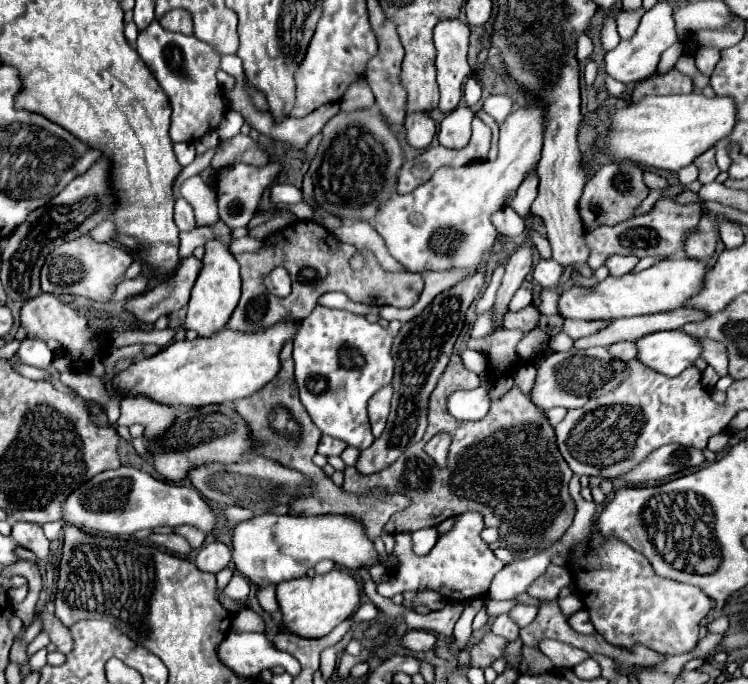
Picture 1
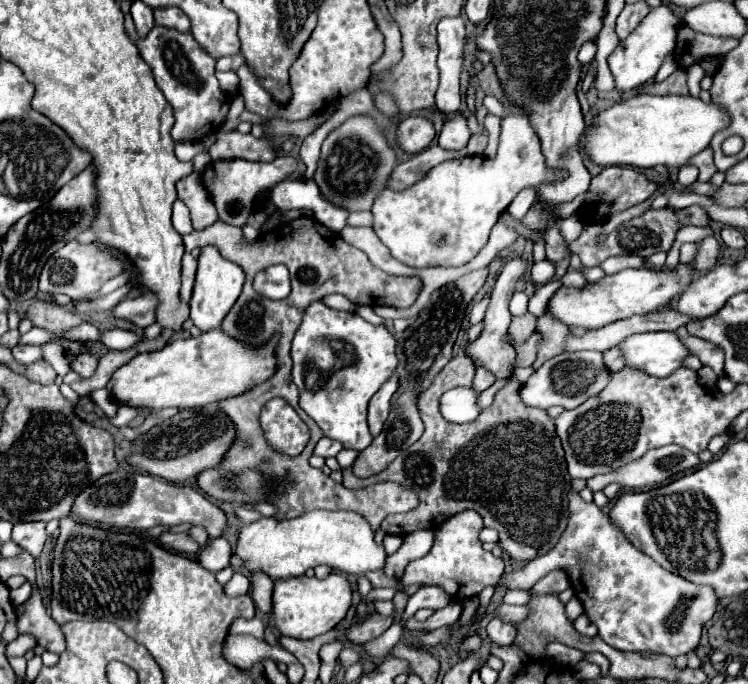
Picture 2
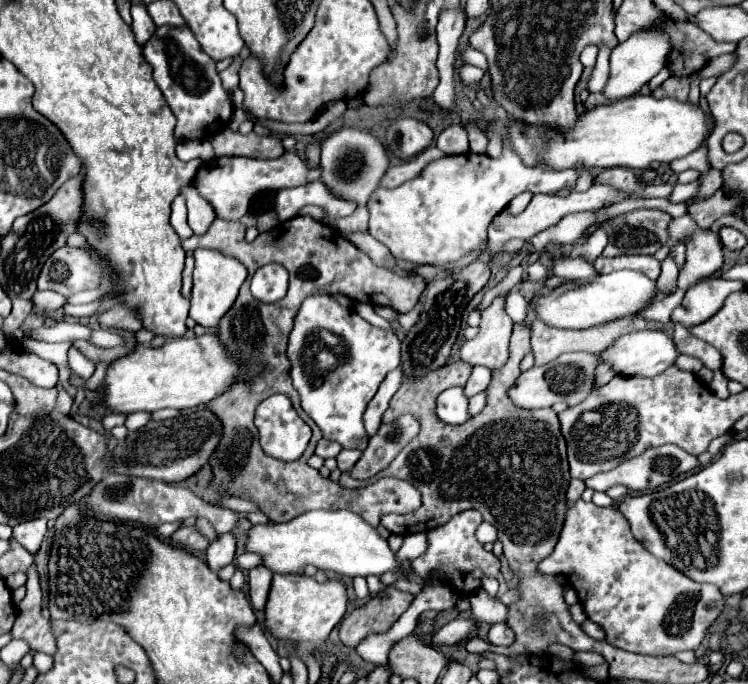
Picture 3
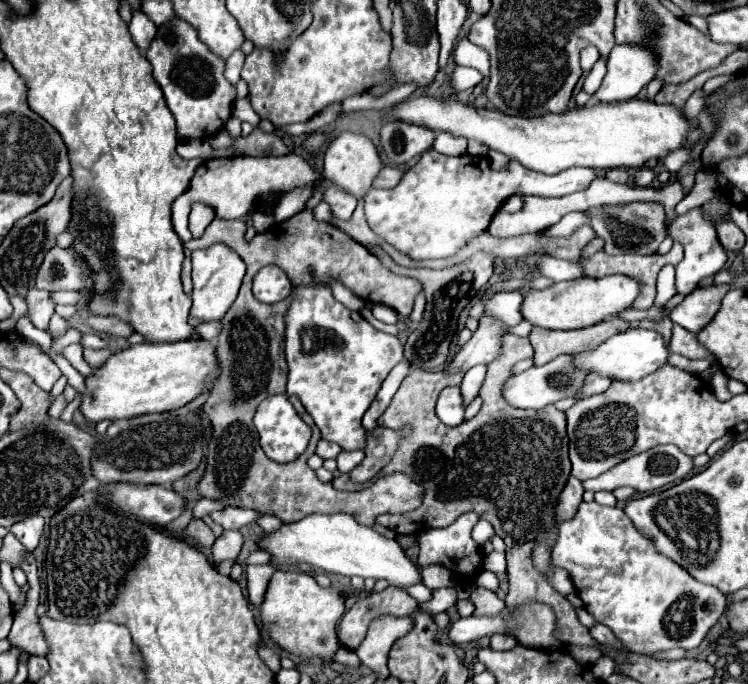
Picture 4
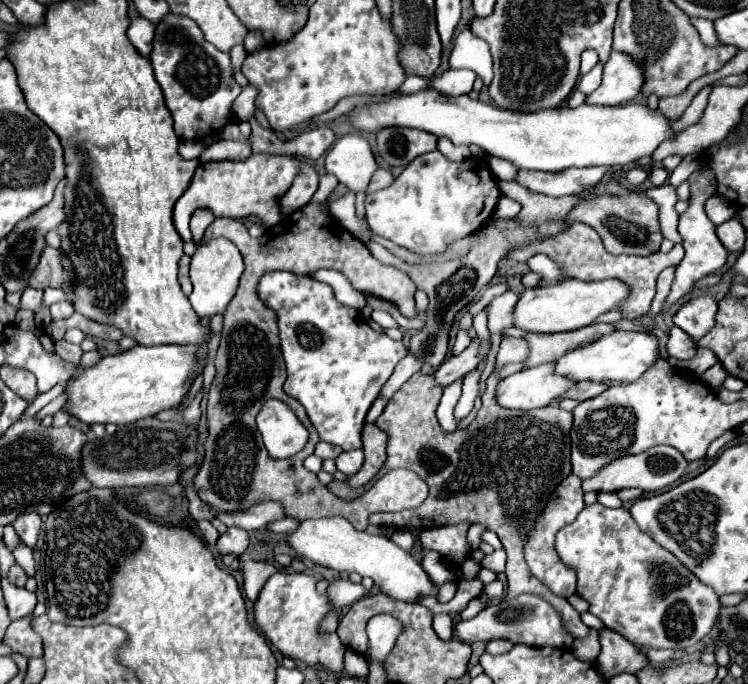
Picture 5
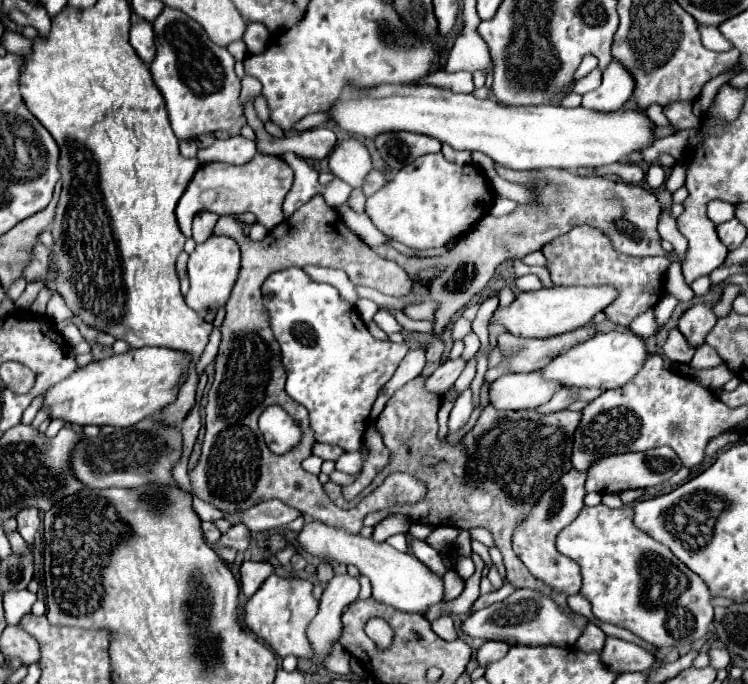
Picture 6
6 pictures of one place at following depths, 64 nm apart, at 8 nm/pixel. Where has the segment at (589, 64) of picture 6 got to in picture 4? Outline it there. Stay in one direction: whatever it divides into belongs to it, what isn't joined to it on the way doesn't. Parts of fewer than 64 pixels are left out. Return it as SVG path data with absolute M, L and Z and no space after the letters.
M588 46L588 48L584 48L584 52L580 54L580 60L582 60L582 70L584 72L590 72L592 70L592 66L596 64L596 60L600 58L600 54L598 54L598 50L594 48L594 46Z

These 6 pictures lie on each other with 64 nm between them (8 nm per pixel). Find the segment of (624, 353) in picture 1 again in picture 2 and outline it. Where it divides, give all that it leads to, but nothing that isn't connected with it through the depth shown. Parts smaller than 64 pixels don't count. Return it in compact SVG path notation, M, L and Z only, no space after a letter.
M620 346L604 352L604 364L610 372L620 372L624 368L624 356L620 356Z

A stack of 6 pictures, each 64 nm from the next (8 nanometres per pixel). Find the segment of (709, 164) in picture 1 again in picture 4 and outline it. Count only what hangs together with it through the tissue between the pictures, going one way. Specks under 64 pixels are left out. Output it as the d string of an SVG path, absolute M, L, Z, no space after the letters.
M680 150L680 152L672 152L672 154L664 160L664 166L666 166L666 170L670 170L670 172L678 172L678 170L684 168L690 160L692 160L692 152L690 152L690 150Z

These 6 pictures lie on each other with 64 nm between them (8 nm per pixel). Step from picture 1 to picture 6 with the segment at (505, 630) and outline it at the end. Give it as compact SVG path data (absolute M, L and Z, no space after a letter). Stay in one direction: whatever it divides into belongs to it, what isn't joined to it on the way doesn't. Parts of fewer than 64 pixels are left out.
M484 642L484 646L478 650L478 662L480 666L486 666L488 662L500 660L508 652L510 644L506 642Z

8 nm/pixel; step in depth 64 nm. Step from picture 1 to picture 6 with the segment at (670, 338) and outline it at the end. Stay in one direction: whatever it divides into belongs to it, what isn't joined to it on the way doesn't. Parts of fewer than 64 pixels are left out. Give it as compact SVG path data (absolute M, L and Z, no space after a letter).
M606 332L606 334L598 334L590 340L586 340L582 344L576 344L568 352L556 356L544 368L544 378L556 380L566 388L594 386L600 390L610 390L610 388L618 388L618 386L626 384L628 380L632 380L632 376L636 376L636 372L640 372L640 368L644 366L644 360L648 360L648 356L650 356L650 352L648 352L644 338L640 338L632 332Z

